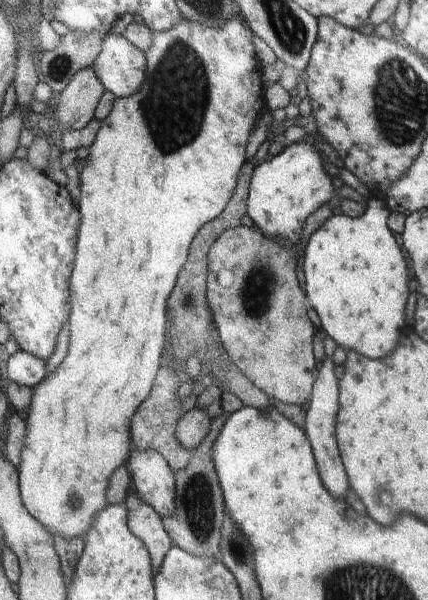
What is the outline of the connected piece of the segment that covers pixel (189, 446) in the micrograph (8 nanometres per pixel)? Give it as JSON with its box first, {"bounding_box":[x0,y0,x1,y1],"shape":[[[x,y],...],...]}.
{"bounding_box":[176,409,210,452],"shape":[[[191,409],[184,412],[176,423],[176,440],[182,448],[192,452],[201,444],[210,426],[210,418],[206,416],[204,410]]]}

